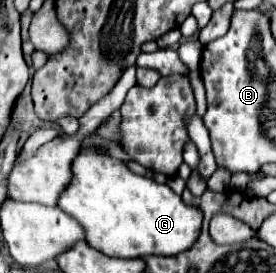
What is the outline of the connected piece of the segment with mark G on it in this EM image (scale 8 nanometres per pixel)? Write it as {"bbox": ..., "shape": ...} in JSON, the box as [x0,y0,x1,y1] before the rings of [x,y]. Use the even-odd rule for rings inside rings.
{"bbox":[57,147,201,257],"shape":[[[81,147],[79,155],[71,165],[71,181],[59,195],[57,207],[63,209],[67,215],[77,219],[77,223],[85,231],[85,241],[109,255],[109,257],[141,257],[141,255],[177,255],[181,251],[191,249],[195,237],[199,237],[201,227],[201,213],[195,207],[183,203],[183,199],[173,193],[165,183],[157,183],[153,179],[135,175],[121,159],[101,155],[93,149]]]}

